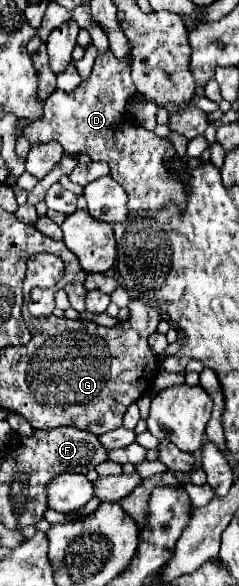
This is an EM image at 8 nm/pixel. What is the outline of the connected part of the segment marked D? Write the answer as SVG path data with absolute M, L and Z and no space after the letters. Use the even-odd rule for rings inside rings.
M108 50L94 62L88 82L82 82L76 92L64 94L56 90L44 102L44 116L24 128L24 138L30 144L60 142L66 154L88 154L92 160L104 160L110 166L112 178L126 190L128 208L156 212L166 202L174 202L178 210L186 210L186 192L182 180L164 162L176 160L176 150L168 138L158 138L154 132L134 124L126 112L118 112L118 104L128 104L136 94L130 78L130 64L114 58Z

